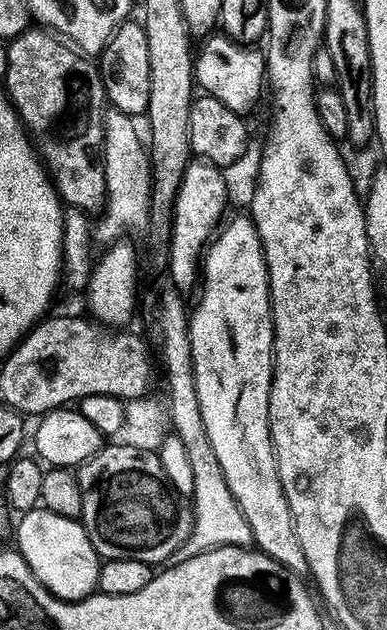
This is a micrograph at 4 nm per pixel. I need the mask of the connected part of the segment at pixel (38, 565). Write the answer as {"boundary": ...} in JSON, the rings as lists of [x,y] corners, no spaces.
{"boundary":[[[37,507],[31,510],[31,512],[21,513],[20,519],[22,520],[18,524],[18,544],[16,544],[17,551],[21,552],[24,562],[32,570],[32,574],[35,578],[43,584],[43,586],[48,589],[53,596],[59,596],[61,600],[82,600],[85,596],[91,595],[98,587],[98,566],[100,563],[100,557],[92,546],[92,542],[88,538],[86,533],[86,528],[78,520],[73,520],[72,518],[60,518],[60,514],[52,514],[44,507]]]}

